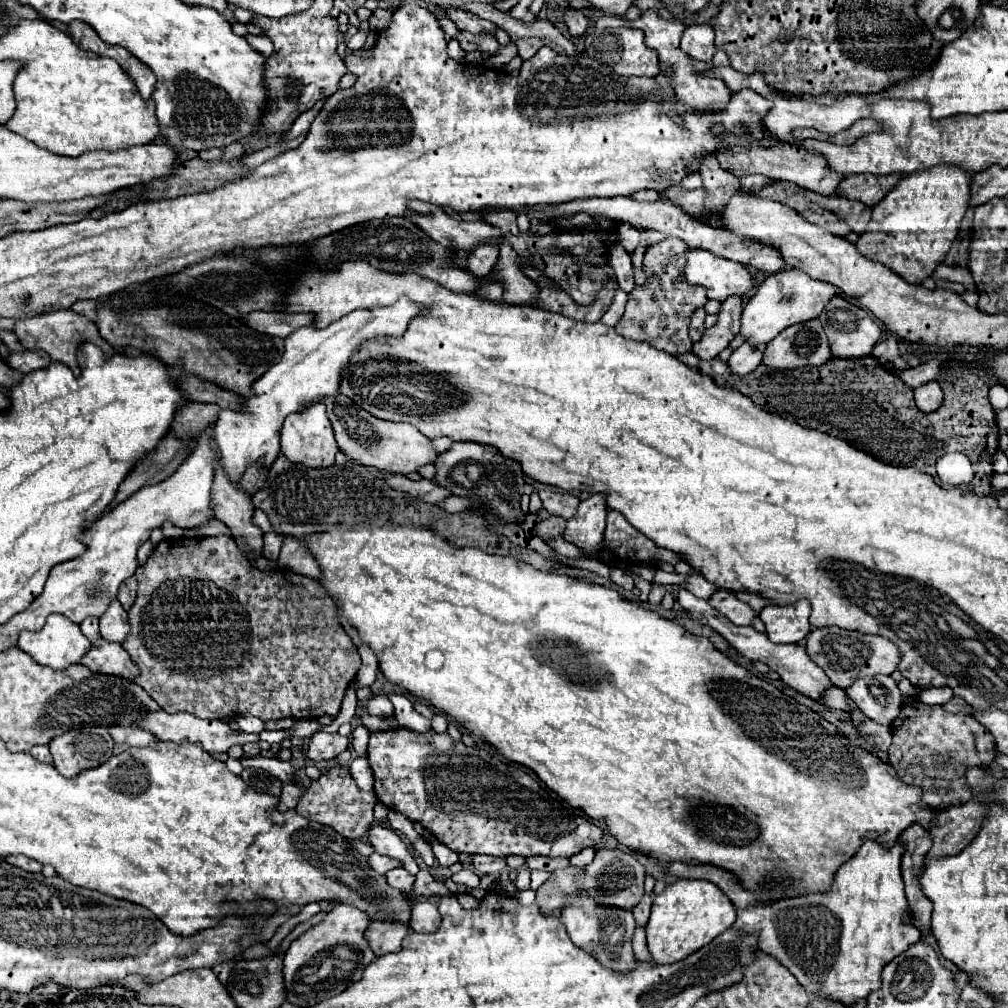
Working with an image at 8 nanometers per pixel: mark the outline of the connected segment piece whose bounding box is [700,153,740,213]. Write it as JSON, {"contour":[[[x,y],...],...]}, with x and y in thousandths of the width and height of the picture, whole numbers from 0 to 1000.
{"contour":[[[704,152],[704,154],[698,154],[696,156],[696,164],[694,164],[694,174],[698,178],[698,186],[702,189],[702,197],[700,197],[700,205],[704,209],[714,209],[716,203],[724,197],[724,193],[728,189],[734,189],[734,180],[732,176],[728,176],[724,170],[718,170],[710,156]]]}

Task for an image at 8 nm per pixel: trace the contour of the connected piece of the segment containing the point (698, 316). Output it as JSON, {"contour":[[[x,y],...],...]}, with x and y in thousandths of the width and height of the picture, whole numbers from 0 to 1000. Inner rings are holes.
{"contour":[[[692,307],[688,309],[687,316],[685,316],[685,336],[687,338],[692,338],[698,330],[698,316],[700,316],[700,309],[698,307]]]}

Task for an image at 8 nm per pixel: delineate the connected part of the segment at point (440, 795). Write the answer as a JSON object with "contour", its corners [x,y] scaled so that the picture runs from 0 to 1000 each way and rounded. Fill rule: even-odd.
{"contour":[[[385,723],[367,727],[365,755],[371,765],[371,787],[377,797],[389,805],[397,805],[407,814],[415,814],[431,830],[452,846],[482,846],[492,850],[504,848],[542,848],[567,850],[581,840],[591,840],[599,826],[593,818],[575,809],[556,805],[554,793],[534,773],[518,763],[494,753],[480,741],[462,741],[458,735],[448,735],[444,727],[411,727],[403,723]]]}

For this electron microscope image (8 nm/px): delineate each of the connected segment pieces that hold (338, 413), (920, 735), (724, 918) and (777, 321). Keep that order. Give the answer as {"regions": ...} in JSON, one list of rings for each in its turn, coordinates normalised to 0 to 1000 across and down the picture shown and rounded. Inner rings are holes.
{"regions":[[[[339,390],[335,394],[315,396],[315,398],[321,398],[325,404],[325,416],[329,418],[337,447],[341,447],[357,461],[367,461],[381,469],[405,471],[425,459],[431,459],[431,453],[435,453],[435,447],[431,445],[429,438],[407,420],[389,420],[375,416],[365,408],[361,408],[359,404],[355,404],[347,394]]],[[[911,691],[899,693],[893,711],[883,719],[885,739],[881,757],[889,763],[891,771],[915,783],[915,795],[927,805],[958,797],[964,787],[954,773],[954,765],[964,759],[982,761],[988,737],[986,731],[960,707],[940,707],[935,699],[919,699]]],[[[673,872],[671,876],[661,878],[661,882],[649,890],[645,914],[641,918],[645,947],[655,957],[677,953],[687,943],[692,943],[708,930],[724,922],[728,914],[730,902],[714,880],[708,880],[704,874]]],[[[778,267],[778,269],[766,271],[758,277],[758,281],[752,285],[752,289],[738,303],[736,316],[734,316],[734,330],[738,332],[738,336],[744,342],[762,340],[784,322],[810,316],[815,311],[821,297],[829,291],[831,291],[831,287],[827,283],[810,279],[792,267]]]]}

